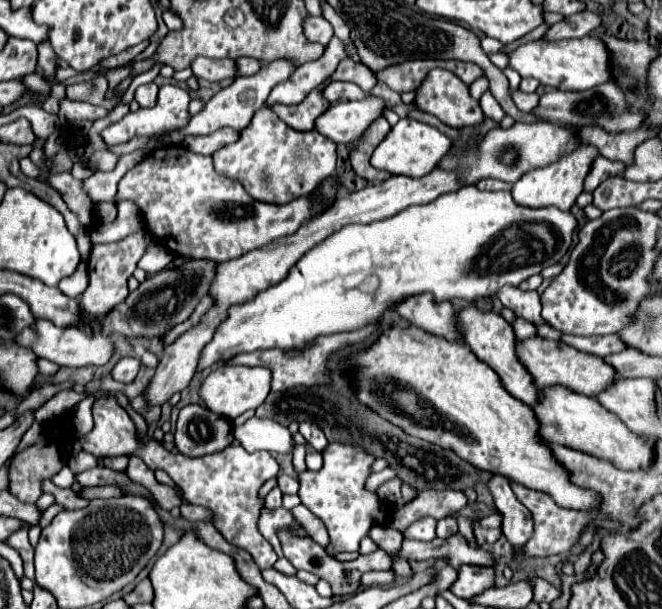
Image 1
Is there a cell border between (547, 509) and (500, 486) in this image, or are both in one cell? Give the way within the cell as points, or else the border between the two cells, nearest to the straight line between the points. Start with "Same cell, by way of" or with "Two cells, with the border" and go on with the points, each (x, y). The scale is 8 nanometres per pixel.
Two cells, with the border (511, 482), (515, 496), (528, 509), (531, 513), (531, 520), (533, 520), (534, 534), (528, 543), (522, 547)

